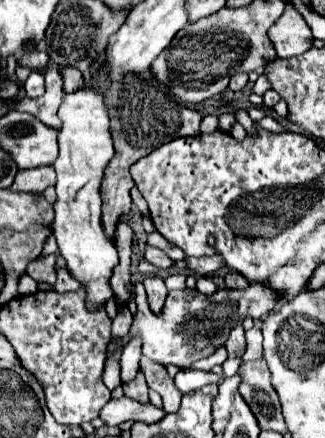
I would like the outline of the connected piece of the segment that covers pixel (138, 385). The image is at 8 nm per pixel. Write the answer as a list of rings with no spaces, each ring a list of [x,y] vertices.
[[[139,370],[137,376],[131,380],[131,382],[125,382],[121,384],[123,390],[125,390],[125,396],[127,398],[133,398],[133,400],[139,400],[139,402],[147,402],[147,382],[145,382],[145,376],[143,372]]]

